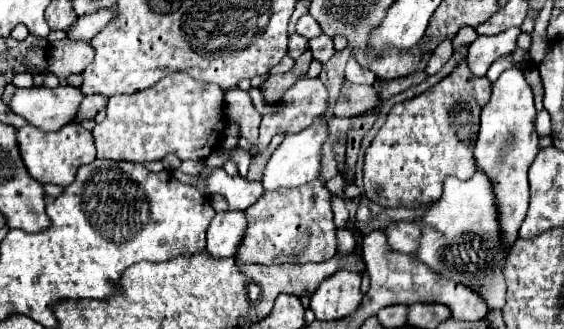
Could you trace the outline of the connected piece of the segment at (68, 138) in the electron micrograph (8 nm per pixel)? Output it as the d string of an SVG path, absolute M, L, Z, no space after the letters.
M70 122L58 132L44 132L34 126L22 126L16 130L18 138L18 150L22 156L22 162L28 170L28 174L38 180L40 184L58 184L68 186L72 184L76 170L96 158L94 154L94 140L88 130L84 130L80 124Z

